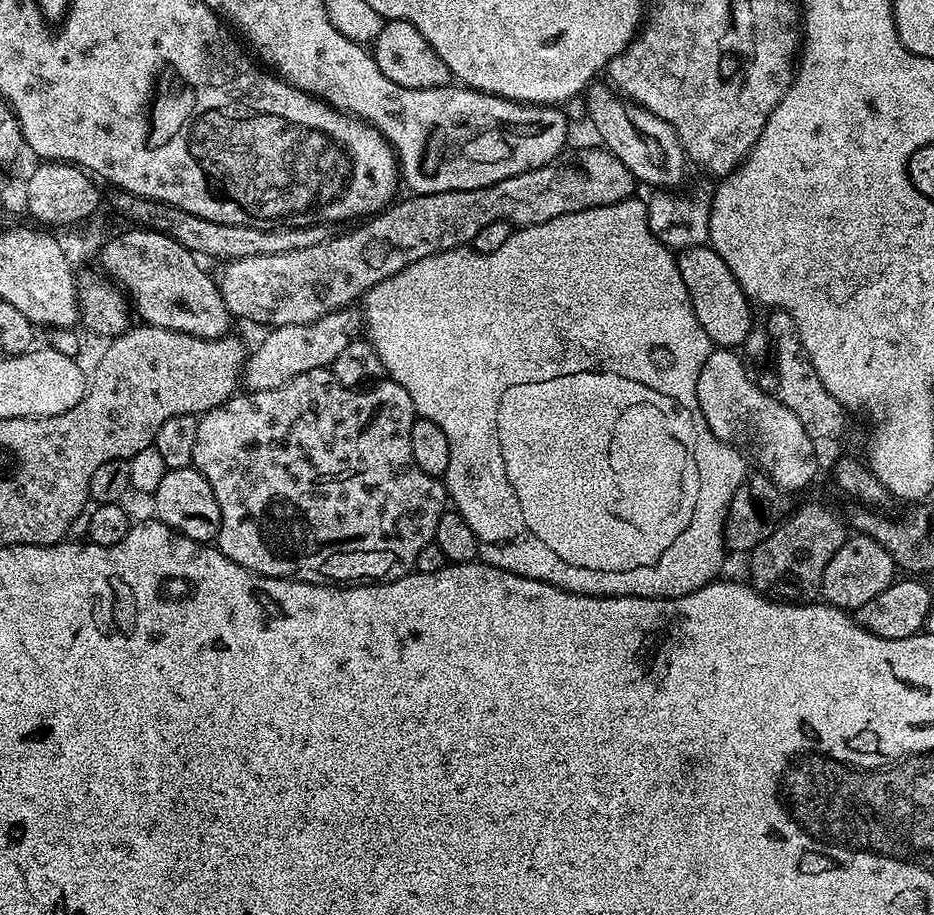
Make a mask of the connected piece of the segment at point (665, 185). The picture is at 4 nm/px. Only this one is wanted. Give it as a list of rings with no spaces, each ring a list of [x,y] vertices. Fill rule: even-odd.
[[[604,82],[593,83],[587,89],[587,96],[588,116],[592,119],[592,124],[596,127],[597,134],[600,135],[599,143],[619,158],[622,166],[626,166],[626,170],[630,170],[632,177],[641,185],[649,184],[649,189],[652,190],[676,190],[681,187],[679,184],[684,180],[686,157],[684,155],[684,147],[680,144],[678,134],[670,126],[670,122],[658,118],[653,112],[643,108],[641,104],[629,102],[623,95],[617,94]]]

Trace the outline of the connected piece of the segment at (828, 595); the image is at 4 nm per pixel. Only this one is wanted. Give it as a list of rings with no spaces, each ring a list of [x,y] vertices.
[[[859,534],[849,535],[844,545],[830,558],[826,566],[826,574],[822,574],[820,587],[823,599],[836,608],[855,610],[870,598],[882,594],[897,579],[898,569],[894,558],[886,550],[886,546],[878,546],[874,538]]]

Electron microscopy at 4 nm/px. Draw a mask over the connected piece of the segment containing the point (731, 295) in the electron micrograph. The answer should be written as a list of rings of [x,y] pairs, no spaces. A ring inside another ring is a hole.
[[[711,246],[683,249],[676,256],[676,265],[682,274],[682,282],[686,282],[686,294],[690,294],[690,302],[694,306],[694,318],[698,318],[702,330],[706,330],[713,345],[739,349],[754,330],[754,308],[742,286],[738,286],[738,278],[730,274],[730,266],[726,266],[726,262],[718,258]]]

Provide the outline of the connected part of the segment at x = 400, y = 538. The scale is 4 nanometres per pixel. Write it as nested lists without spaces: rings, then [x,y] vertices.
[[[319,368],[318,370],[310,370],[306,374],[298,374],[298,378],[286,382],[274,390],[262,390],[261,392],[245,391],[243,394],[233,396],[231,400],[227,400],[224,404],[219,404],[217,408],[212,408],[208,412],[203,413],[197,422],[196,437],[193,438],[192,464],[206,478],[206,482],[210,482],[210,490],[214,490],[214,498],[218,498],[220,533],[215,538],[215,547],[219,548],[222,554],[226,554],[226,558],[238,562],[244,568],[249,568],[251,572],[261,572],[264,576],[279,576],[281,580],[307,580],[309,582],[383,582],[386,580],[396,580],[399,576],[408,575],[408,573],[416,567],[416,559],[418,558],[418,553],[422,550],[422,546],[426,546],[435,541],[436,531],[438,530],[438,518],[442,518],[442,514],[446,511],[446,489],[443,483],[441,483],[437,477],[423,472],[418,466],[418,462],[414,462],[414,454],[410,454],[410,430],[412,429],[412,423],[414,423],[416,419],[418,419],[418,417],[414,410],[414,402],[410,398],[410,394],[406,394],[406,390],[402,390],[402,386],[395,384],[392,379],[385,378],[371,386],[365,387],[363,390],[357,390],[339,384],[334,378],[332,371],[328,368]]]

